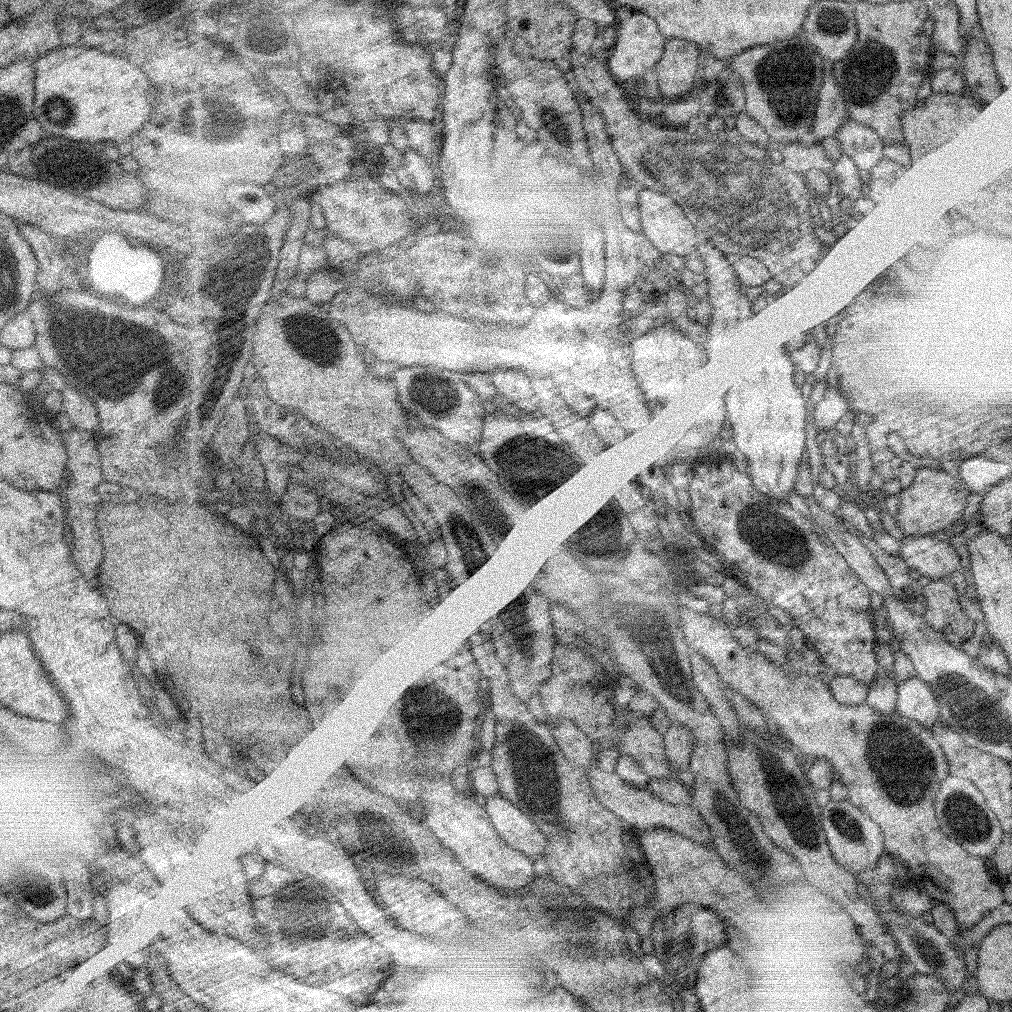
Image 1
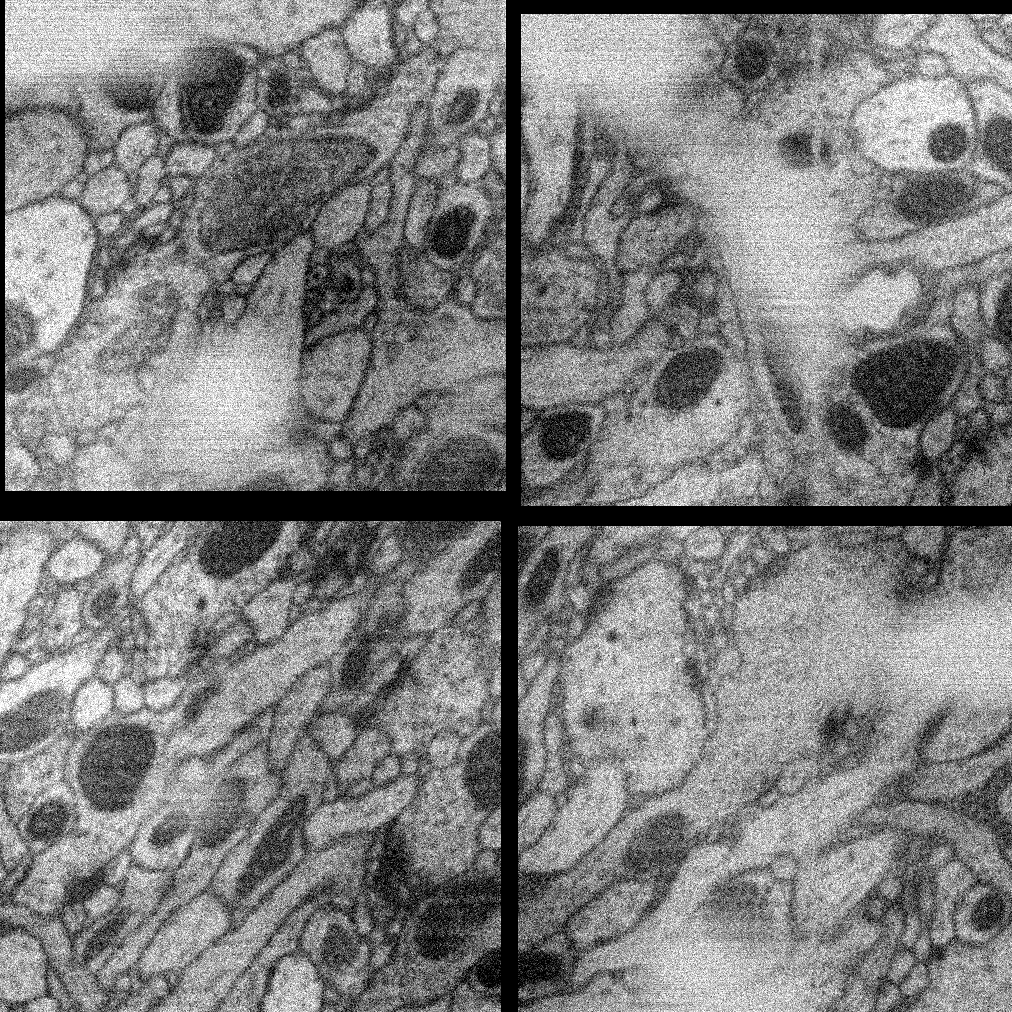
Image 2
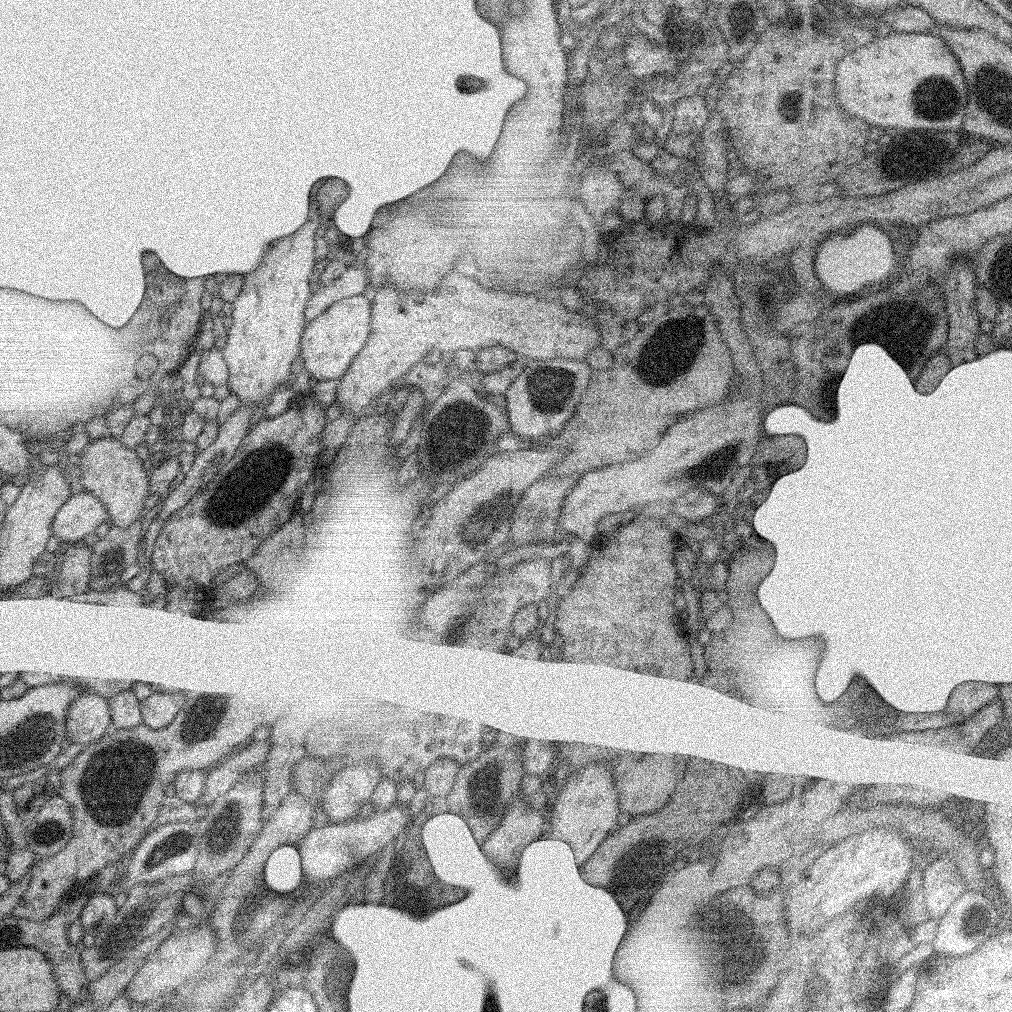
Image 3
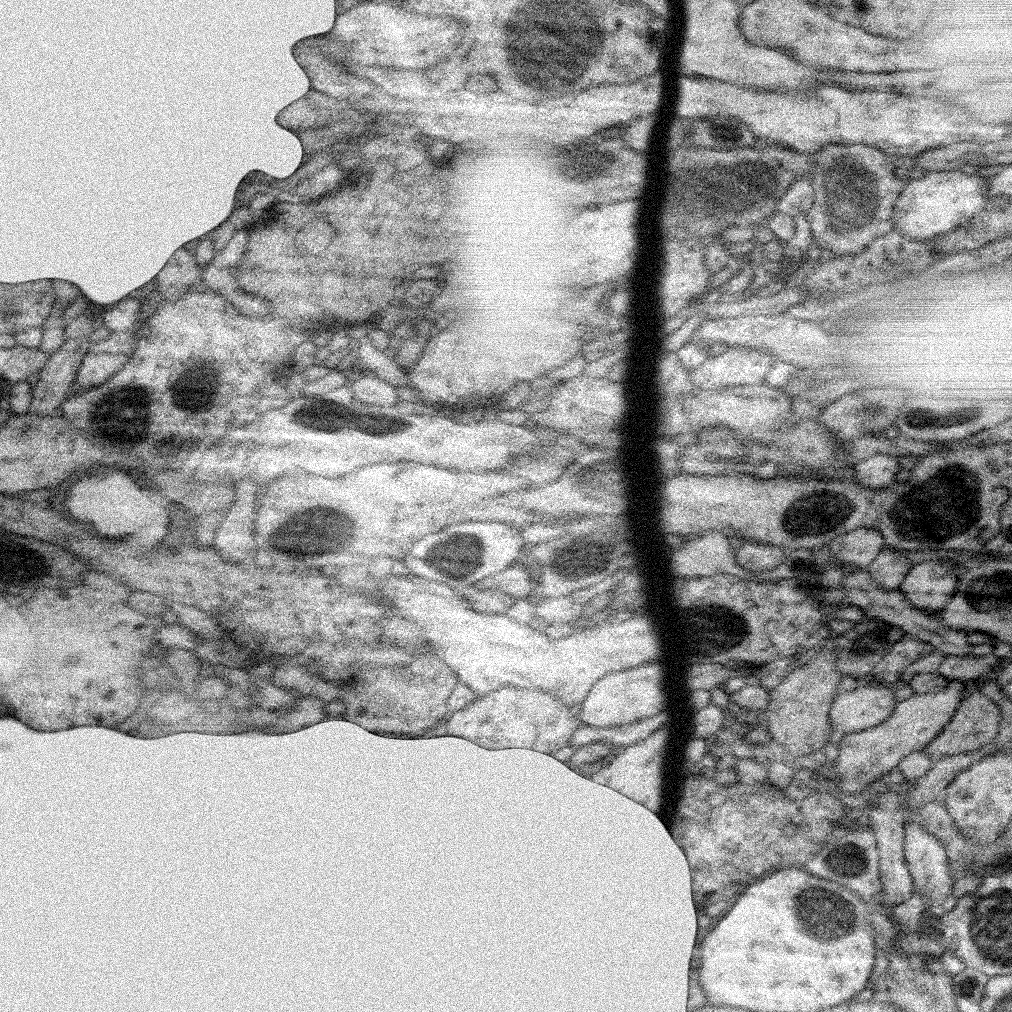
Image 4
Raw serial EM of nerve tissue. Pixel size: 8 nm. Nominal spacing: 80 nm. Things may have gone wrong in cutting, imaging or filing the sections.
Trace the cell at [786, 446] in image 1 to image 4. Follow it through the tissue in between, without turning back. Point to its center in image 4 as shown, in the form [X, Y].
[648, 778]

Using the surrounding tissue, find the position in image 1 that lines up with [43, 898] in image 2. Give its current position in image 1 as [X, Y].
[975, 897]

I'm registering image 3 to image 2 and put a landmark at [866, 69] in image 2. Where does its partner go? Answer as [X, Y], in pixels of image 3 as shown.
[857, 24]

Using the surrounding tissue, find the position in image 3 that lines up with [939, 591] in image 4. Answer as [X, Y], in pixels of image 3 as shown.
[71, 712]

